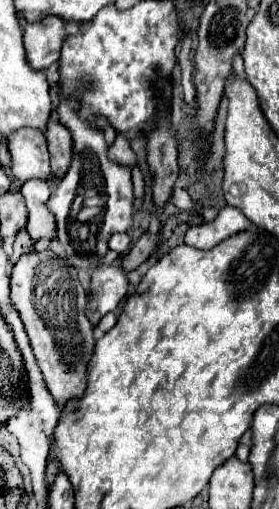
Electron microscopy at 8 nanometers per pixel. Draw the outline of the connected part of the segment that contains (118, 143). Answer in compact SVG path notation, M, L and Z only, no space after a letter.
M118 133L114 143L110 145L110 157L112 157L112 161L120 161L126 167L136 165L136 153L132 151L130 141L126 137L122 137L122 133Z

